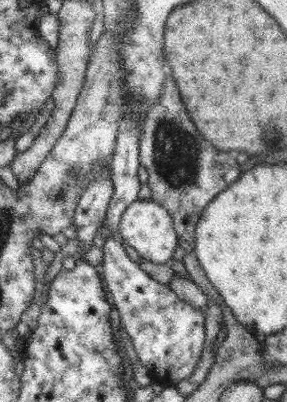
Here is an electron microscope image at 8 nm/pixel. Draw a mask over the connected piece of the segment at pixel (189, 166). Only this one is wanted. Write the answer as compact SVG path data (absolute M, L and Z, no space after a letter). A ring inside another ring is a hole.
M167 75L159 103L151 107L139 138L140 165L147 170L151 199L171 214L177 236L186 247L192 247L198 219L205 206L227 185L237 181L239 165L223 151L207 143L191 123L173 79Z

